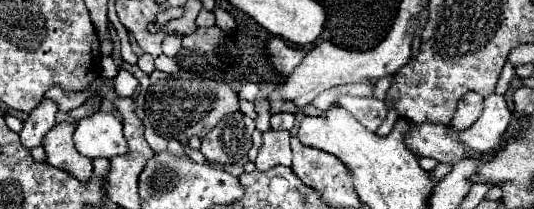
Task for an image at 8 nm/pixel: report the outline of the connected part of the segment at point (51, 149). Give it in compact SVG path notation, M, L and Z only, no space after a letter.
M58 123L48 131L42 147L46 151L46 161L52 167L64 169L64 171L80 177L80 181L84 181L92 173L92 159L88 159L76 151L76 147L72 143L72 133L74 133L72 123Z

